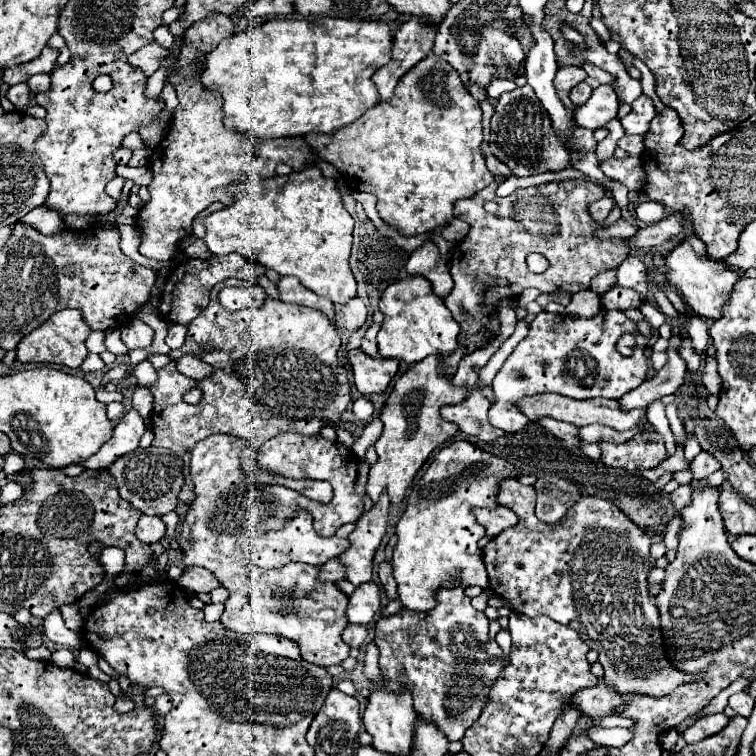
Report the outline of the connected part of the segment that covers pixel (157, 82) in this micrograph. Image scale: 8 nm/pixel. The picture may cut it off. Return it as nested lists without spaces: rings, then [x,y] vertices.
[[[168,56],[160,70],[156,70],[156,74],[152,74],[148,78],[148,84],[146,84],[146,98],[152,98],[152,100],[158,100],[160,94],[162,94],[162,88],[164,88],[164,82],[166,82],[166,68],[172,64],[172,58]]]

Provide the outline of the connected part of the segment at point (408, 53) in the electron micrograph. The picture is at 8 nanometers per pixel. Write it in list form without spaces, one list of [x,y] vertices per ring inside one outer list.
[[[410,18],[394,34],[392,60],[374,74],[380,100],[390,100],[398,80],[420,60],[428,56],[434,46],[434,28],[420,24],[418,18]]]

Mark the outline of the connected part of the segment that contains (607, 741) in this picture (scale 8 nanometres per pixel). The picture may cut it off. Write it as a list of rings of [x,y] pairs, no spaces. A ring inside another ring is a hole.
[[[590,728],[590,738],[600,746],[624,746],[632,734],[626,728]]]

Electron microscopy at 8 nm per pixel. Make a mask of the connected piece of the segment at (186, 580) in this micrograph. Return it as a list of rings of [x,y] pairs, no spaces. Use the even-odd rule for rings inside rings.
[[[192,566],[192,568],[186,568],[182,578],[178,580],[180,586],[184,586],[186,590],[194,592],[194,594],[200,594],[200,592],[212,592],[216,586],[220,586],[216,582],[216,576],[212,576],[212,572],[200,568],[200,566]]]

